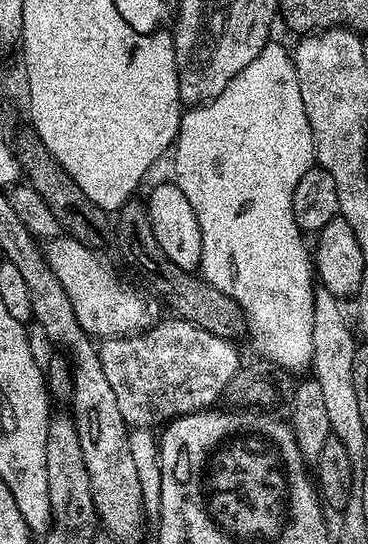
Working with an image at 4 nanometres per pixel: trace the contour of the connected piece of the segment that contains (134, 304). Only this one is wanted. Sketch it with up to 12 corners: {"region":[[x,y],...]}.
{"region":[[70,236],[49,268],[95,340],[157,322],[154,304]]}

